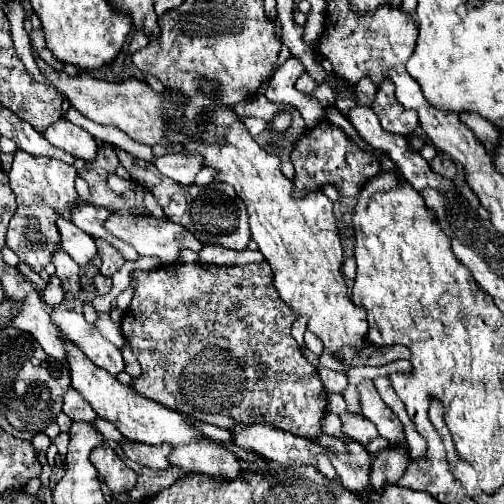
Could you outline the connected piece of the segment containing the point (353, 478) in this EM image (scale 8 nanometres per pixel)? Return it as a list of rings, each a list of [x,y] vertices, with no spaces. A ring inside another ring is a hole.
[[[339,437],[345,443],[347,453],[331,453],[329,459],[333,467],[337,469],[337,475],[345,489],[351,489],[355,493],[367,493],[373,495],[371,483],[369,483],[369,469],[371,469],[371,455],[359,445],[357,441],[349,437]]]

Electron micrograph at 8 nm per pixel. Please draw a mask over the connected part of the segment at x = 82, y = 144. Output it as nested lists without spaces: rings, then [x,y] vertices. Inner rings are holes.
[[[63,117],[59,121],[55,121],[53,125],[49,125],[45,129],[43,137],[51,145],[67,151],[69,155],[73,155],[77,159],[85,159],[85,161],[93,161],[95,159],[97,141],[85,129],[65,121]]]

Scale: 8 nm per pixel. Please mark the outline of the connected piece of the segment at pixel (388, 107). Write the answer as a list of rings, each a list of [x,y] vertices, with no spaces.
[[[385,79],[377,87],[377,95],[371,107],[379,117],[383,129],[389,133],[403,135],[403,137],[415,133],[417,113],[413,109],[405,109],[403,105],[399,105],[399,101],[395,99],[395,85],[389,79]]]

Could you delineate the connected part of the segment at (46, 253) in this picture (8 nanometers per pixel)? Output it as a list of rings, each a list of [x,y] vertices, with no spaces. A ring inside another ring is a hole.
[[[17,149],[13,169],[9,171],[9,183],[17,195],[17,211],[7,227],[7,247],[13,249],[17,257],[35,273],[41,273],[43,267],[51,261],[53,253],[59,249],[55,213],[69,217],[69,207],[77,199],[77,191],[73,187],[73,167],[59,159],[35,157]]]

